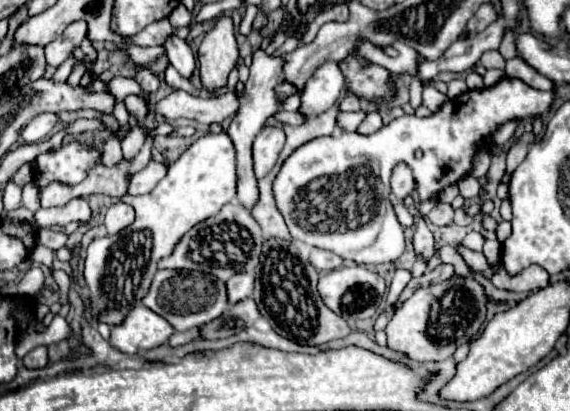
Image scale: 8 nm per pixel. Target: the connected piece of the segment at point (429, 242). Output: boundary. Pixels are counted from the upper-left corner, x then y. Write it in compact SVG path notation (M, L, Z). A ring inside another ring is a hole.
M422 221L418 223L418 227L414 229L414 249L418 255L424 255L426 259L430 259L434 255L434 237L428 229L422 229Z

